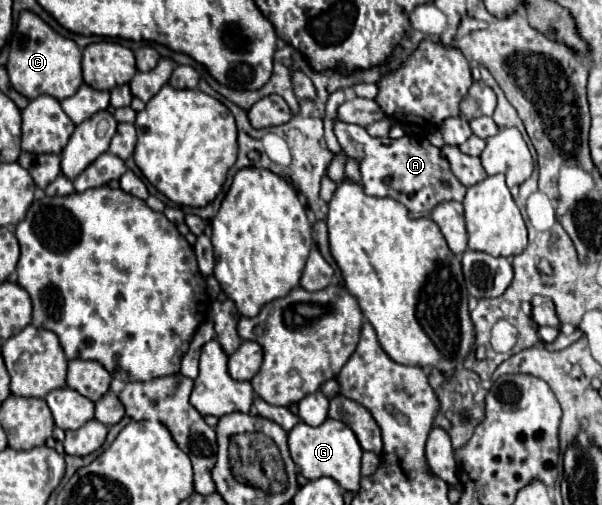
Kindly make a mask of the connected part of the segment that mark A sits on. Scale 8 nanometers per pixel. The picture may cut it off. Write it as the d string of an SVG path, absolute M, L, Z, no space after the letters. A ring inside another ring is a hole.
M334 120L334 134L342 150L360 162L364 190L370 196L390 196L400 200L410 210L412 218L428 216L432 208L444 200L464 198L466 188L456 180L456 176L452 176L448 160L440 160L440 150L432 146L424 136L408 134L398 140L372 138L362 126L346 124L340 120Z

